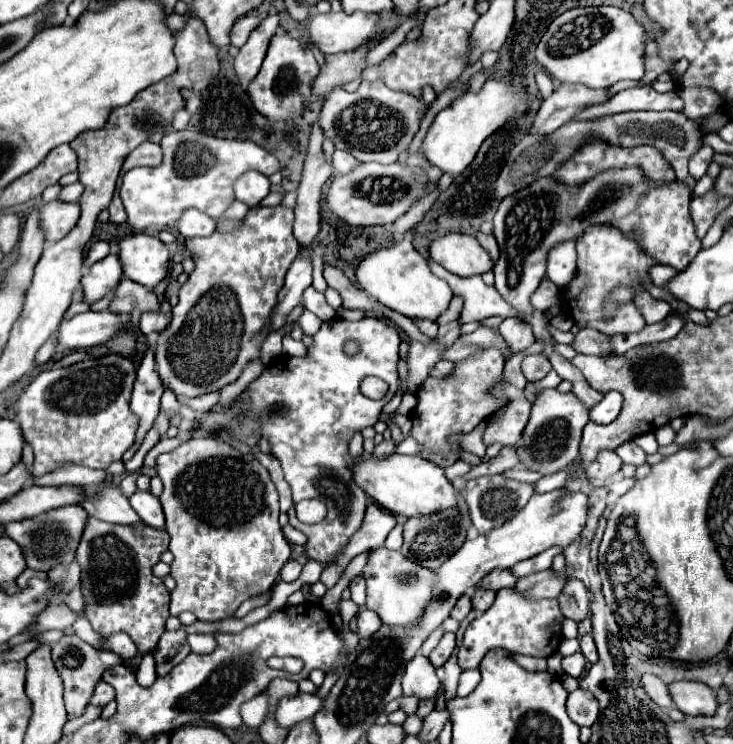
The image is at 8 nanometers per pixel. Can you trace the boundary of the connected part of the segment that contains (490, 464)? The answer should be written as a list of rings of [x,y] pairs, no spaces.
[[[502,447],[494,459],[484,461],[478,467],[472,467],[466,477],[472,479],[472,477],[480,477],[480,475],[496,475],[496,473],[504,473],[506,469],[512,469],[516,465],[518,465],[516,447]]]

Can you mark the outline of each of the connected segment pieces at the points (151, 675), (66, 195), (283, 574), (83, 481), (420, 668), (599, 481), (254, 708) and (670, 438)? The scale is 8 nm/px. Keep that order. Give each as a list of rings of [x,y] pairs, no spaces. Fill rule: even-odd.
[[[150,653],[142,657],[142,663],[140,663],[138,671],[136,671],[136,679],[138,679],[138,683],[140,683],[142,687],[150,687],[150,685],[156,681],[154,659],[152,659],[152,655],[150,655]]]
[[[76,181],[76,183],[72,183],[72,185],[62,187],[58,199],[60,199],[60,201],[78,201],[82,193],[84,193],[84,185],[80,185],[80,181]]]
[[[288,561],[282,571],[280,571],[280,579],[282,581],[296,581],[300,577],[300,571],[302,571],[302,565],[298,561]]]
[[[64,463],[42,477],[34,477],[34,485],[70,483],[70,485],[78,485],[78,487],[92,487],[92,485],[100,485],[104,479],[106,479],[106,471],[90,469],[90,467],[82,467],[82,465],[74,465],[74,463]]]
[[[418,653],[406,663],[406,671],[402,677],[404,695],[418,695],[420,699],[430,699],[436,695],[438,687],[440,679],[436,675],[436,669],[424,655]]]
[[[600,451],[596,461],[592,461],[590,465],[586,465],[586,475],[588,475],[588,483],[592,487],[600,487],[600,485],[606,485],[606,479],[612,477],[614,473],[620,471],[620,457],[614,453],[614,451]]]
[[[262,693],[241,705],[241,717],[245,725],[258,728],[268,712],[268,697]]]
[[[666,425],[666,427],[660,427],[658,431],[656,431],[656,439],[658,439],[658,445],[670,445],[670,443],[674,443],[674,437],[676,437],[676,433],[674,433],[674,429],[670,427],[670,425]]]

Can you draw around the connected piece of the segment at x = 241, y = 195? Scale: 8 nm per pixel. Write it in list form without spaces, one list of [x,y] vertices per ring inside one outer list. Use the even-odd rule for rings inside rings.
[[[244,173],[234,185],[236,199],[248,207],[256,207],[270,193],[270,179],[260,173]]]

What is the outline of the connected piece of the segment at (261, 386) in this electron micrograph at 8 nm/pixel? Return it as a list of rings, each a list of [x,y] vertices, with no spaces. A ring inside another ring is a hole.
[[[364,317],[354,323],[346,321],[346,325],[343,325],[344,319],[332,319],[332,321],[339,325],[322,323],[320,331],[314,335],[314,347],[308,349],[306,357],[284,357],[282,355],[282,357],[274,359],[262,371],[262,375],[250,383],[250,387],[244,391],[244,395],[250,395],[250,405],[242,405],[238,399],[236,403],[232,403],[232,407],[226,413],[208,415],[202,423],[202,429],[206,431],[206,435],[210,435],[210,431],[216,431],[216,429],[220,433],[230,433],[236,437],[248,437],[250,433],[260,433],[262,437],[266,437],[270,441],[272,455],[276,459],[280,459],[280,463],[282,463],[284,479],[288,481],[288,485],[292,489],[294,503],[298,503],[302,499],[318,499],[328,507],[328,515],[320,523],[314,523],[314,525],[300,523],[296,519],[296,511],[288,509],[290,525],[306,535],[306,543],[304,543],[306,557],[322,563],[324,567],[328,567],[332,561],[336,561],[336,557],[348,545],[350,537],[362,527],[368,499],[366,499],[366,493],[360,487],[356,487],[352,481],[352,473],[350,473],[352,457],[348,455],[348,439],[352,437],[354,431],[372,427],[378,421],[382,407],[394,397],[394,393],[398,389],[396,365],[400,361],[400,355],[398,355],[400,335],[385,320],[378,319],[378,317]],[[346,339],[354,339],[360,343],[358,355],[348,357],[342,351],[342,345]],[[368,375],[376,375],[376,377],[384,379],[386,383],[390,383],[390,389],[382,401],[372,401],[360,393],[358,385]]]

